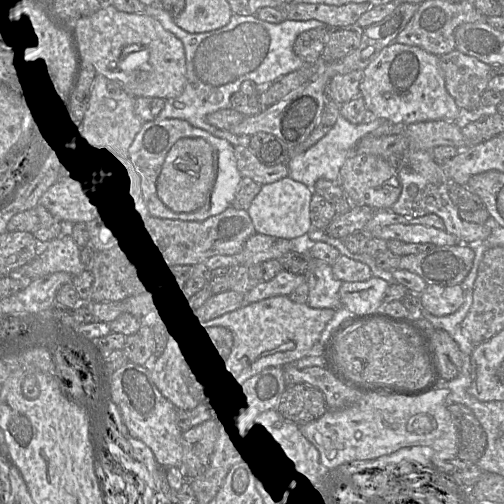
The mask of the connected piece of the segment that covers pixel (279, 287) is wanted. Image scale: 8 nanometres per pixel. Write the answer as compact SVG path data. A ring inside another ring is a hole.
M282 270L273 279L262 281L247 292L244 295L244 304L274 296L289 296L303 280L305 280L305 276L297 276L291 272Z

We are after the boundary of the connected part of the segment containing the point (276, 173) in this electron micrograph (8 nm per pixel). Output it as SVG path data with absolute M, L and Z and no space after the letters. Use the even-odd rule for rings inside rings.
M248 145L234 146L237 167L242 177L248 177L265 185L288 176L288 165L265 165L252 152Z

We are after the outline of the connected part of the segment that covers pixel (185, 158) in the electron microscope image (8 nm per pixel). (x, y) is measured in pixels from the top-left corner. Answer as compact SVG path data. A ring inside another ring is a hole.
M181 138L166 155L157 180L157 193L163 203L177 213L202 208L214 184L213 147L203 138Z

